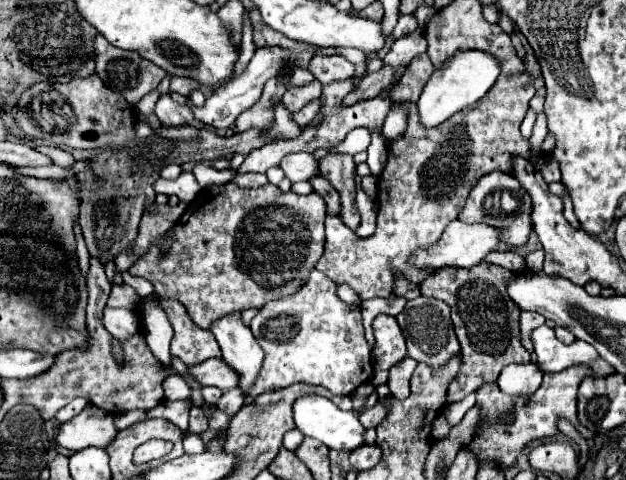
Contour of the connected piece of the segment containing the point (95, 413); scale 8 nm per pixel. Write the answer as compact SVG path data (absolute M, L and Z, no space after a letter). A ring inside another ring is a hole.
M89 404L81 414L61 426L57 442L67 450L77 452L89 446L105 448L115 438L115 434L117 428L113 424L113 416Z

